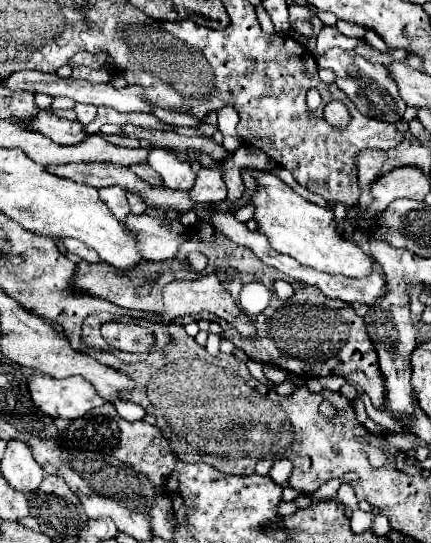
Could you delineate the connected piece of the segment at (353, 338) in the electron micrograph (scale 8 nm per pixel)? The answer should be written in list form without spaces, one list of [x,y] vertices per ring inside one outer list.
[[[291,298],[292,307],[305,306],[305,310],[289,308],[277,310],[275,314],[261,314],[261,324],[253,324],[257,328],[255,338],[243,338],[239,332],[227,324],[219,322],[223,328],[223,334],[227,340],[231,340],[237,348],[241,348],[251,360],[273,364],[285,372],[291,372],[299,378],[311,378],[313,376],[329,376],[339,374],[347,382],[355,382],[363,392],[371,398],[373,406],[383,412],[383,372],[379,370],[379,358],[375,354],[375,346],[367,334],[363,318],[359,318],[353,308],[343,310],[343,306],[349,306],[341,300],[331,298]]]

